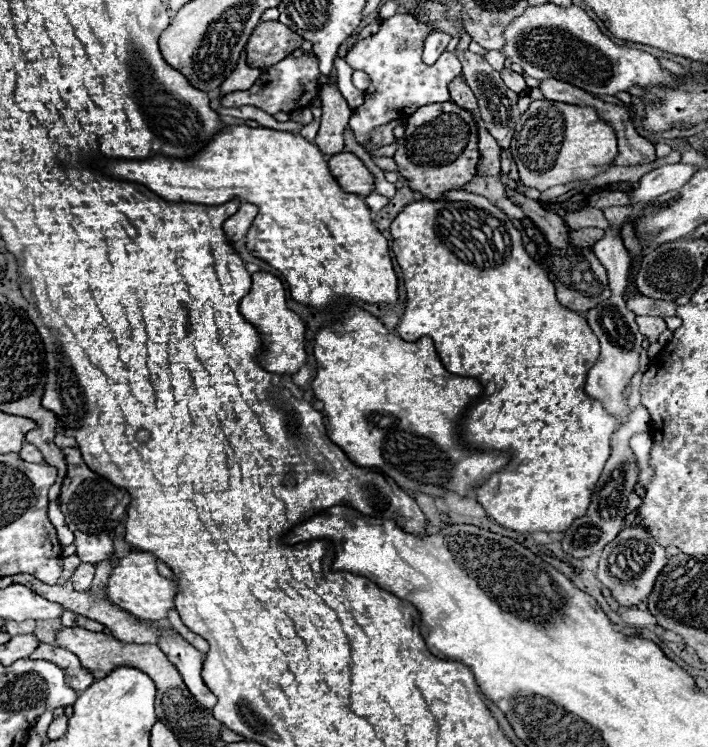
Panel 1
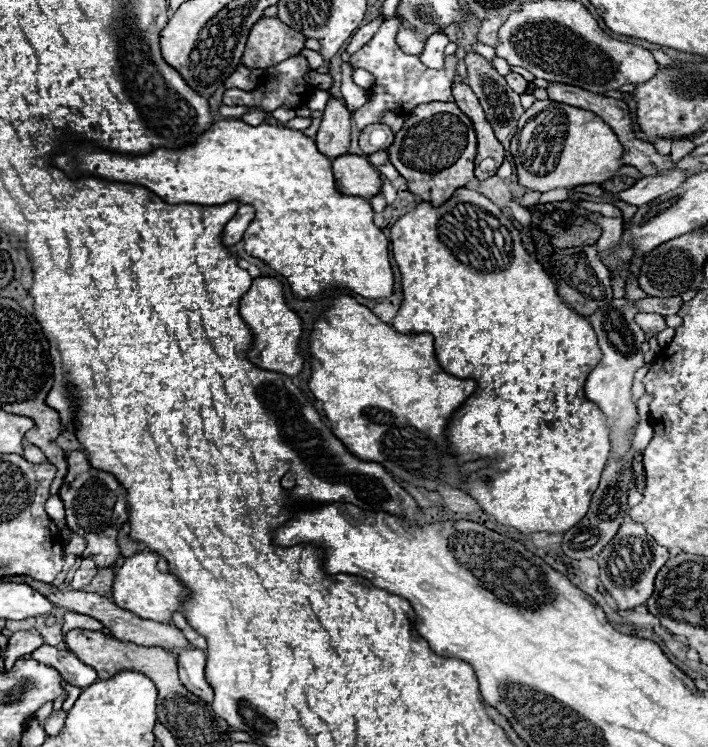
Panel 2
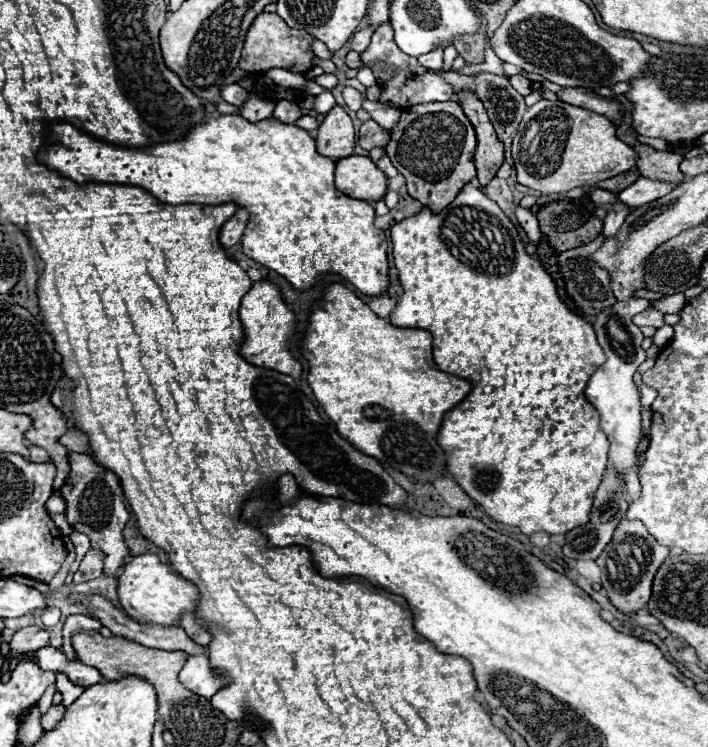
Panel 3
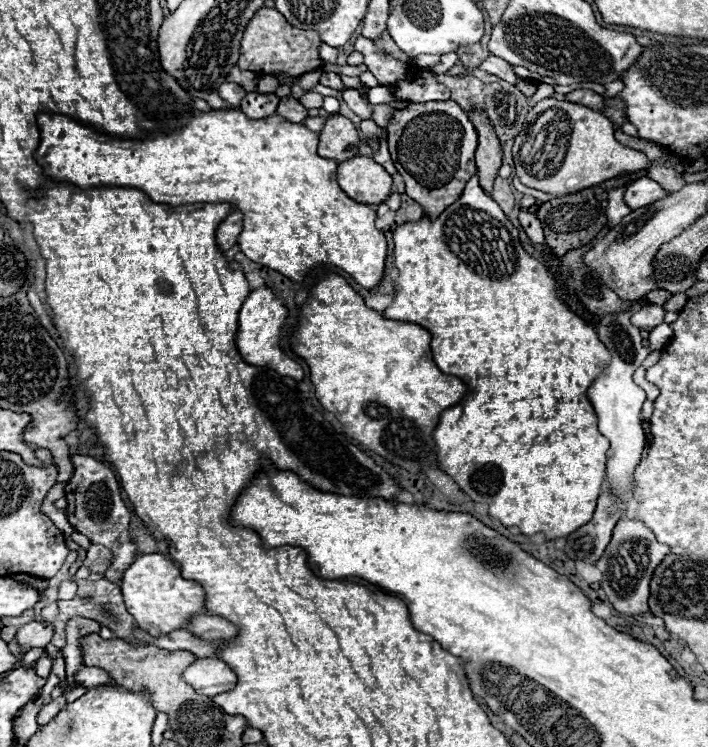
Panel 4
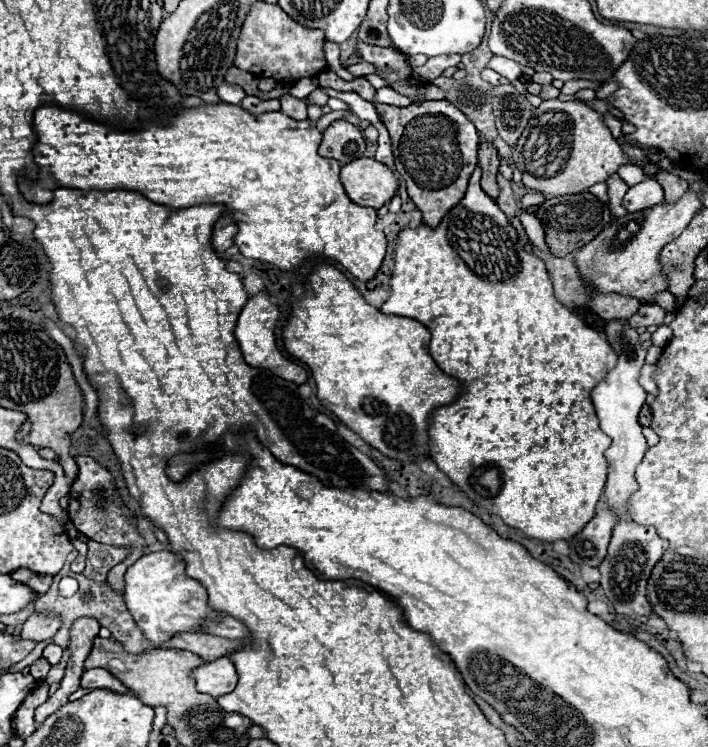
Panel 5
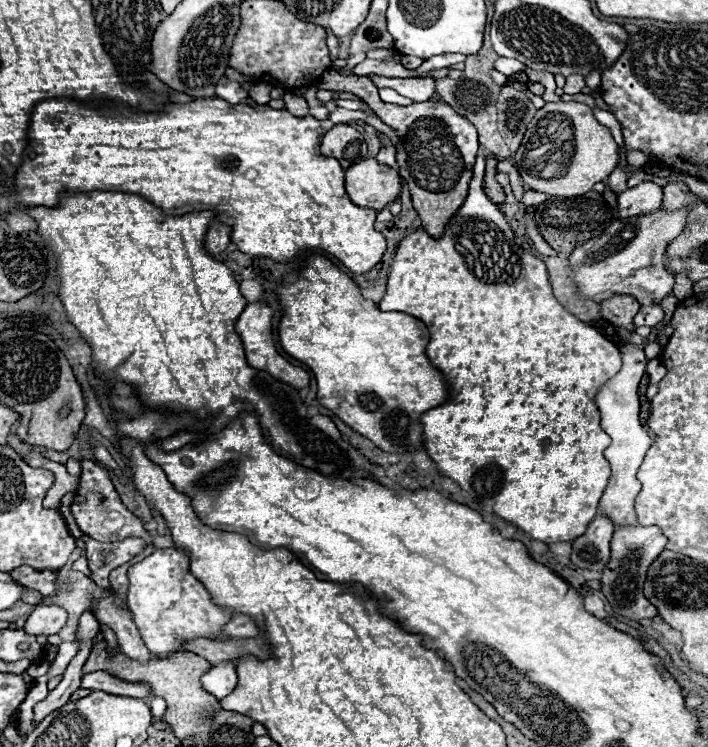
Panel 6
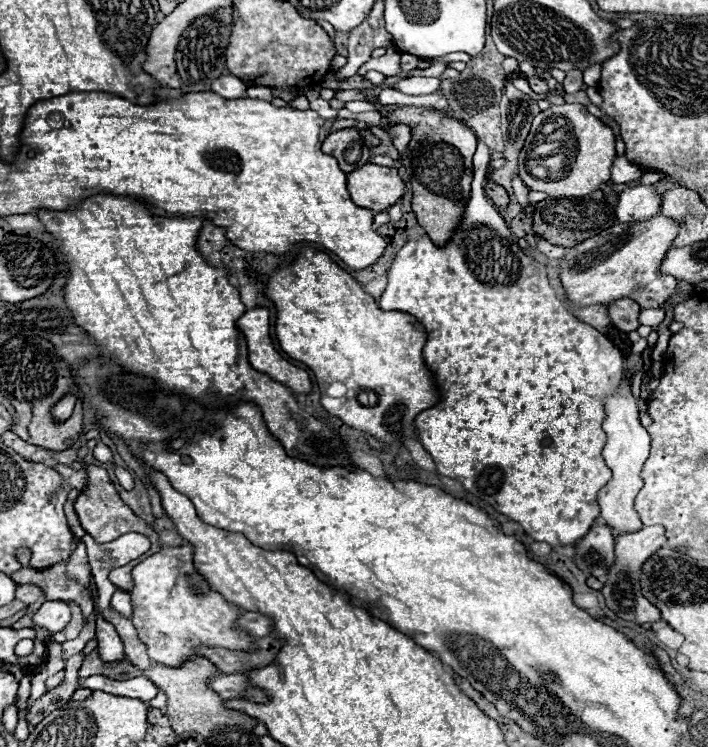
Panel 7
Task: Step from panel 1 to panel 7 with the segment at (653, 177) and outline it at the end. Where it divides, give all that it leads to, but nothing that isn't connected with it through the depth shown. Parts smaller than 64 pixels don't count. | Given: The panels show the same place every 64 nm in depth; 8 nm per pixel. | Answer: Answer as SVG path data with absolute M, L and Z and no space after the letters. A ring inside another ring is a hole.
M634 186L620 194L616 206L618 222L642 222L660 214L662 198L654 194L652 186Z

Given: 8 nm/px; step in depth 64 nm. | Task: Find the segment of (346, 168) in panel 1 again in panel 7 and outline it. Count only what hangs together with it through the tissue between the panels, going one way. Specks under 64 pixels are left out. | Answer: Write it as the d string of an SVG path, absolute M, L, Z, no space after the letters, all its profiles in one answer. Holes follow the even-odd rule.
M366 164L348 174L348 190L356 206L384 212L404 196L406 184L396 168Z

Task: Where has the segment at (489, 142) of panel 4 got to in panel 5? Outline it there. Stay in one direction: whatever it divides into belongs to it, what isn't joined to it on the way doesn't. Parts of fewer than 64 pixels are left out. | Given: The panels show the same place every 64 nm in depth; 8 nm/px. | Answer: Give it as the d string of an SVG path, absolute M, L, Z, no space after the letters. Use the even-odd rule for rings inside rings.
M488 142L480 144L478 150L478 160L482 166L482 190L490 196L490 198L498 198L500 188L496 184L496 174L498 174L498 166L500 166L500 158L496 154L496 148Z

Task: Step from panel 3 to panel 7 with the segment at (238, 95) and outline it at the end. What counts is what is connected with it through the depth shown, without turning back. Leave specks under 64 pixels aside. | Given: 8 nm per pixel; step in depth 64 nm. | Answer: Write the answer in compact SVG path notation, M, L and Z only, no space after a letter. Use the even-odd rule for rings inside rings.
M222 74L220 78L216 78L216 82L212 82L212 92L220 94L222 98L236 100L236 98L244 98L246 96L246 84L236 76Z

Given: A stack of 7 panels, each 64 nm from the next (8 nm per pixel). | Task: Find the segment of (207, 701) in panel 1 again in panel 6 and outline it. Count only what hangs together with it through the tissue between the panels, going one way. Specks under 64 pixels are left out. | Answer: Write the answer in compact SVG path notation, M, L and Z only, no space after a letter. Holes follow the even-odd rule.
M228 662L210 668L202 676L202 688L214 694L218 700L232 694L236 686L238 686L238 674L236 674L234 664L228 664Z

